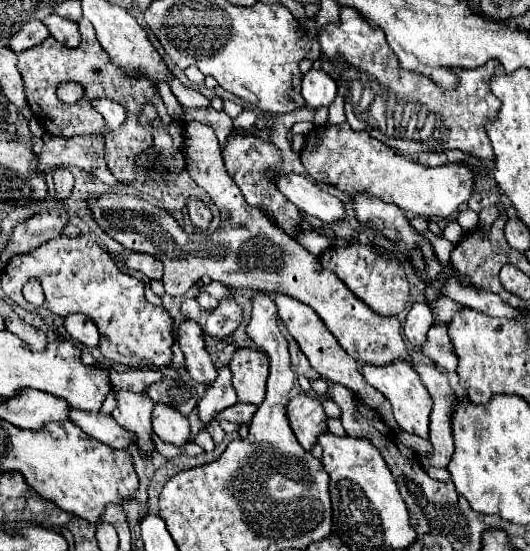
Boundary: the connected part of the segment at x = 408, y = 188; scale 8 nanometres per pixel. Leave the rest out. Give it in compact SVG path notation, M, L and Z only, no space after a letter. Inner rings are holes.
M324 124L312 128L306 134L306 146L300 152L300 160L308 174L322 184L330 184L348 194L366 190L372 196L378 196L384 202L396 204L400 210L414 216L440 216L448 218L456 208L468 202L474 184L474 172L466 164L448 164L438 168L424 168L416 160L400 156L394 148L382 144L366 132L356 132L344 124ZM318 132L324 136L318 142Z

